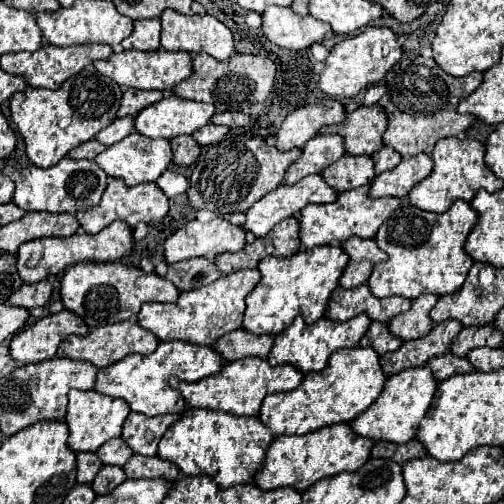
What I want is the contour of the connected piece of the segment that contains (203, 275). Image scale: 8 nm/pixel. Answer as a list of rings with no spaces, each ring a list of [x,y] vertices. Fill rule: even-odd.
[[[201,256],[201,258],[189,258],[171,264],[165,278],[183,292],[183,290],[195,290],[199,286],[215,282],[217,278],[221,278],[221,272],[217,270],[213,260]]]

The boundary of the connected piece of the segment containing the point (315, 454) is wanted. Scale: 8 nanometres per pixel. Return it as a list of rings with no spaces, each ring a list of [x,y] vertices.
[[[331,424],[323,426],[313,432],[301,436],[277,436],[271,442],[265,458],[263,470],[255,476],[255,484],[261,490],[275,490],[281,486],[293,486],[299,492],[307,490],[321,478],[329,478],[341,472],[355,472],[359,470],[367,458],[371,456],[373,440],[359,436],[351,430],[349,424]]]

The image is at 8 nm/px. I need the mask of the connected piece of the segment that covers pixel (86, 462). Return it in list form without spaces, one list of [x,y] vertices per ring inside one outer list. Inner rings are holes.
[[[95,452],[77,454],[77,482],[81,482],[81,484],[93,482],[93,478],[101,470],[101,466],[103,466],[103,462],[99,460],[99,456]]]

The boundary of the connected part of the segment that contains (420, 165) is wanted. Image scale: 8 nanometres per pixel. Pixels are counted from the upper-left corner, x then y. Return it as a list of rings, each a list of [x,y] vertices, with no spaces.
[[[417,154],[411,158],[403,158],[397,168],[379,174],[371,184],[371,196],[397,196],[403,198],[411,192],[411,188],[427,178],[433,172],[433,158],[427,154]]]

